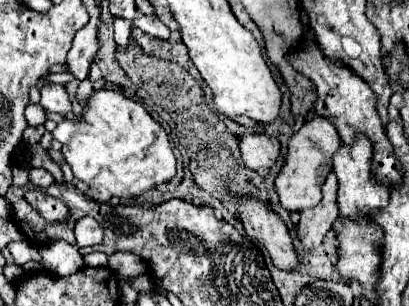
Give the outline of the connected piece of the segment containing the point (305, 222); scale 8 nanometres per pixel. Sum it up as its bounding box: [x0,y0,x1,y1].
[298,172,338,248]

